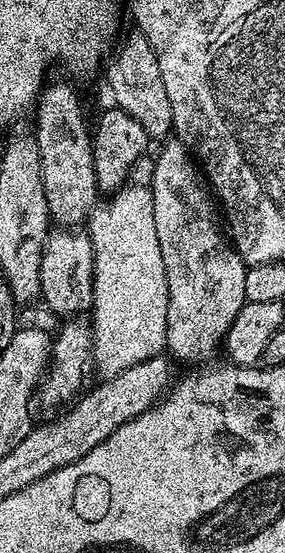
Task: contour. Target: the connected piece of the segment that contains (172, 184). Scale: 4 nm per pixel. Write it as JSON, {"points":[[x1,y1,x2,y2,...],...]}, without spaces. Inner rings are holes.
{"points":[[171,137,160,147,163,148,154,156,155,168,150,188,153,197,153,222,157,225,157,245,161,245,161,261,165,261,169,285,166,350,171,351,172,360,175,358,183,363,207,363,218,351,220,354,229,325,233,325,233,317,241,313,244,303,247,302,245,273,248,264,244,263,231,246,221,226,221,215,217,210,213,192,185,144,178,137]]}

